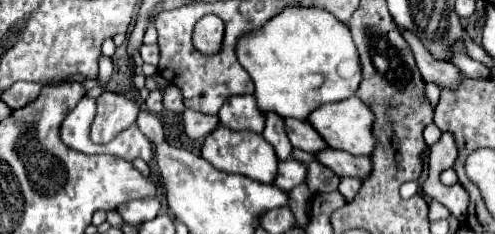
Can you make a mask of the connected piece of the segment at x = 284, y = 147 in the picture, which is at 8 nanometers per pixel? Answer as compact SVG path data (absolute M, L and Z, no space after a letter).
M263 113L265 115L265 128L263 137L275 147L275 153L279 161L285 161L291 157L291 143L285 133L285 119L279 117L277 113Z

